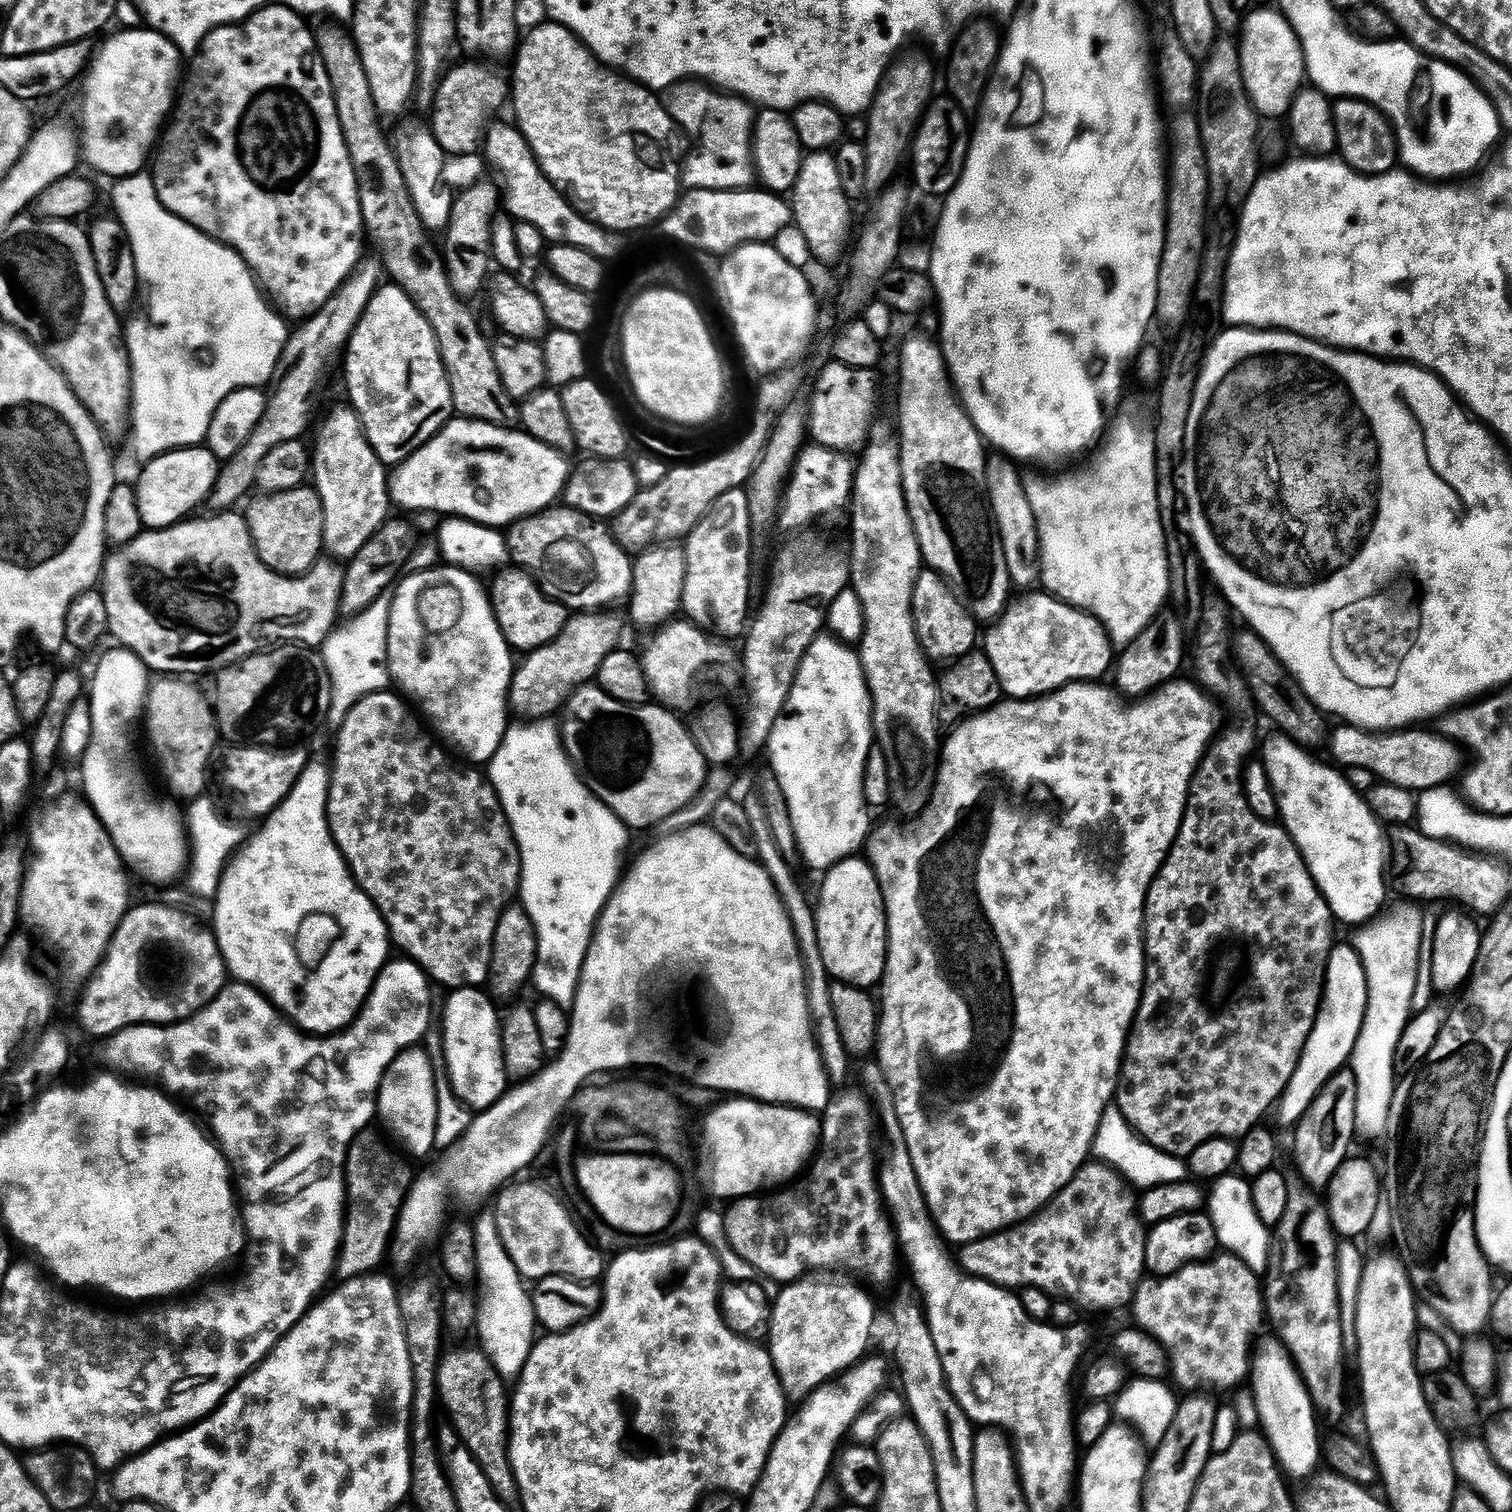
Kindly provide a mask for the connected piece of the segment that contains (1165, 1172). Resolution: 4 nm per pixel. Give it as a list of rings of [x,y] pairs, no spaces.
[[[1110,1106],[1102,1114],[1096,1131],[1096,1141],[1092,1143],[1091,1155],[1099,1163],[1112,1168],[1124,1178],[1129,1185],[1140,1190],[1157,1188],[1163,1184],[1178,1184],[1189,1179],[1188,1165],[1179,1156],[1171,1156],[1154,1146],[1150,1146],[1126,1122],[1126,1118],[1115,1106]]]

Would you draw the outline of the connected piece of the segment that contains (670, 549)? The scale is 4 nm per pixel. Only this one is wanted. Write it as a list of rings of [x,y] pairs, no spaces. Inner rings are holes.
[[[655,542],[632,565],[632,620],[640,628],[659,629],[681,611],[686,586],[686,554],[676,542]],[[676,612],[676,613],[675,613]]]

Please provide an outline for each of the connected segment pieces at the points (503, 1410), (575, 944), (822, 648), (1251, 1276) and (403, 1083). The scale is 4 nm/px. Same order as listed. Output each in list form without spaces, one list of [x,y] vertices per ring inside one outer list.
[[[479,1347],[456,1348],[453,1352],[445,1351],[440,1357],[440,1369],[436,1375],[436,1391],[439,1403],[448,1411],[450,1426],[460,1436],[463,1448],[474,1454],[474,1462],[482,1466],[486,1478],[490,1478],[490,1486],[498,1494],[498,1498],[505,1502],[517,1499],[516,1479],[512,1473],[512,1463],[508,1453],[508,1430],[510,1427],[510,1392],[504,1389],[505,1377],[498,1374],[498,1370],[490,1362],[490,1358]]]
[[[551,719],[517,725],[517,728],[512,726],[505,732],[502,746],[490,761],[486,775],[508,815],[508,824],[520,848],[518,900],[530,914],[538,938],[532,980],[543,999],[553,1000],[568,1010],[576,1000],[582,966],[592,937],[596,935],[596,924],[608,905],[608,899],[618,888],[620,855],[628,844],[630,829],[581,782],[564,752],[557,725]]]
[[[820,634],[816,637],[809,649],[806,650],[805,658],[796,671],[796,680],[793,682],[792,692],[789,695],[787,708],[774,724],[773,732],[769,736],[766,745],[766,753],[770,759],[770,767],[778,778],[782,786],[782,794],[786,794],[786,802],[790,806],[790,822],[794,824],[794,838],[798,849],[799,859],[804,859],[812,868],[827,870],[833,868],[835,864],[840,864],[844,860],[855,857],[856,852],[865,847],[868,843],[870,833],[873,831],[873,813],[870,811],[866,798],[864,797],[864,771],[866,762],[874,747],[874,733],[872,730],[872,695],[868,689],[868,683],[864,677],[864,667],[860,665],[860,657],[849,645],[833,638],[828,634]]]
[[[1216,1254],[1209,1259],[1201,1260],[1195,1264],[1188,1264],[1182,1270],[1178,1270],[1169,1276],[1145,1278],[1136,1285],[1136,1293],[1130,1301],[1131,1308],[1132,1316],[1136,1319],[1133,1320],[1135,1327],[1154,1337],[1157,1343],[1164,1348],[1164,1353],[1168,1356],[1170,1376],[1171,1379],[1176,1379],[1177,1385],[1175,1384],[1175,1387],[1177,1389],[1179,1389],[1178,1387],[1185,1388],[1188,1394],[1200,1394],[1204,1392],[1203,1388],[1232,1388],[1235,1384],[1240,1384],[1243,1380],[1245,1383],[1249,1379],[1254,1359],[1254,1345],[1257,1343],[1256,1335],[1263,1330],[1264,1324],[1266,1328],[1266,1309],[1261,1277],[1254,1270],[1250,1270],[1250,1266],[1246,1266],[1246,1262],[1242,1262],[1242,1258],[1231,1254]]]
[[[423,1047],[409,1048],[386,1070],[377,1097],[377,1113],[385,1128],[414,1156],[422,1158],[435,1149],[437,1098],[434,1070]]]

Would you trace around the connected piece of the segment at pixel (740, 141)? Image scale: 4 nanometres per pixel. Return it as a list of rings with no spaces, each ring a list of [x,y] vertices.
[[[684,82],[671,89],[666,107],[672,119],[685,133],[692,135],[692,153],[682,164],[685,189],[705,188],[719,192],[744,190],[754,180],[752,163],[752,126],[754,108],[739,96],[721,94],[696,82]]]

